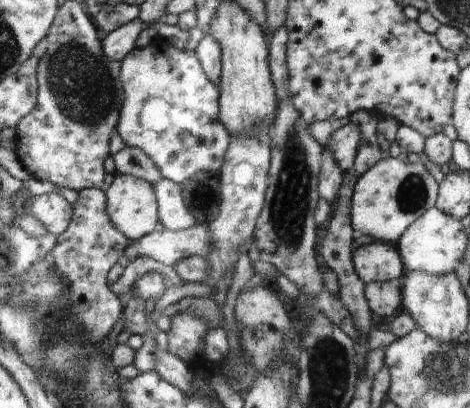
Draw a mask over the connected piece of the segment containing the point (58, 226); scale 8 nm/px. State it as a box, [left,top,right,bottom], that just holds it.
[30,192,73,236]

